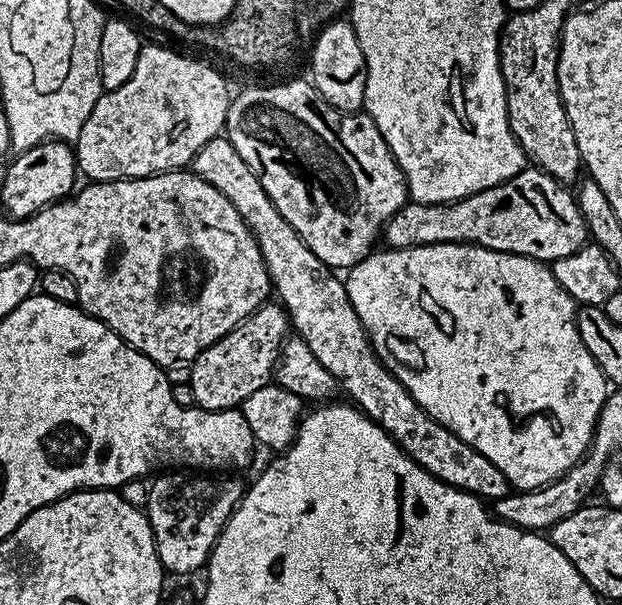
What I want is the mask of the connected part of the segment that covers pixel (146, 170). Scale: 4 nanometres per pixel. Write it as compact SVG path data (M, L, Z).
M144 44L137 67L133 67L133 75L129 75L129 83L106 90L97 99L93 111L89 111L89 119L85 119L85 127L81 127L81 135L73 142L78 172L94 183L126 181L129 177L150 177L156 173L182 170L194 162L205 143L224 132L228 104L227 81L213 66L182 57L159 45Z

